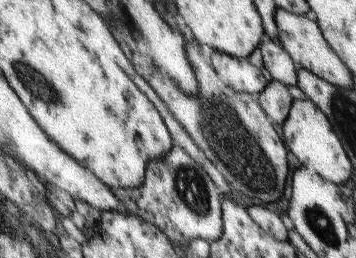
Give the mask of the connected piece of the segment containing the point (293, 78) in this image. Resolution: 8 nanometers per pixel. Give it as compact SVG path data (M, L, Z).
M265 35L260 46L264 66L271 72L272 78L281 80L286 85L296 85L298 71L292 56L279 40Z

